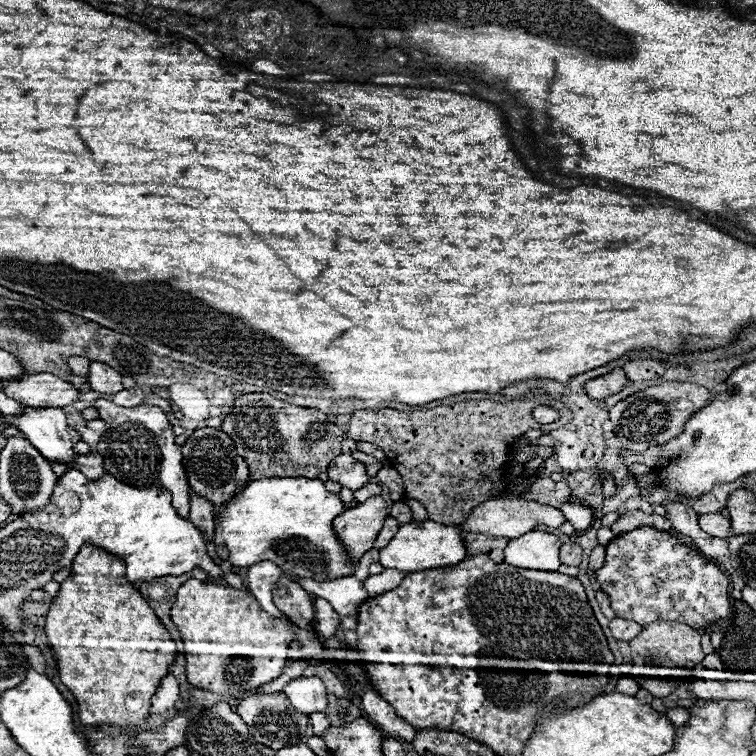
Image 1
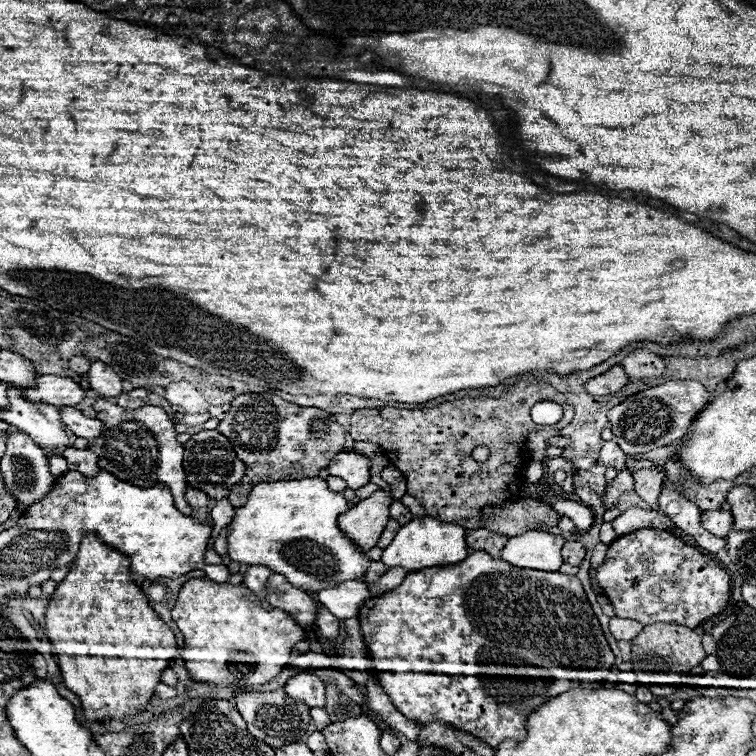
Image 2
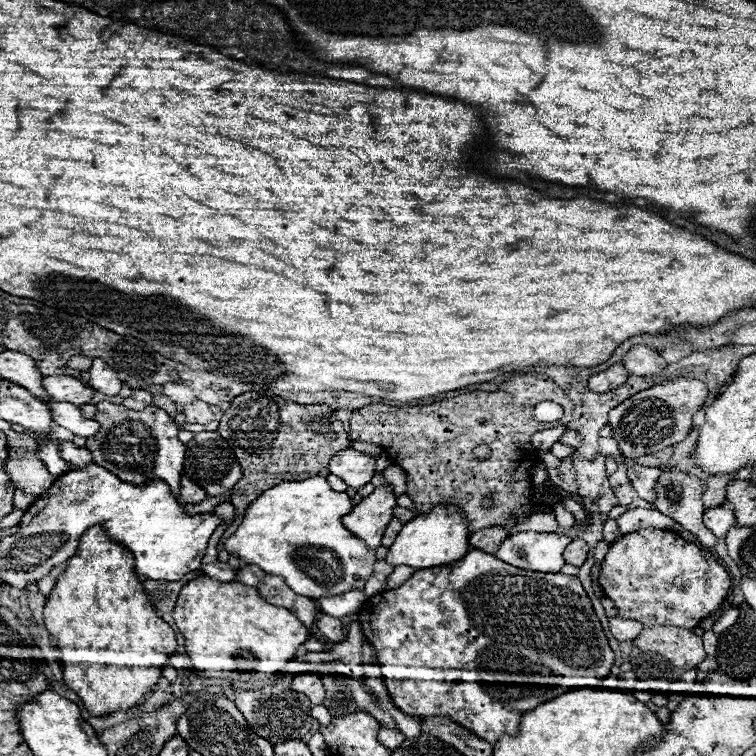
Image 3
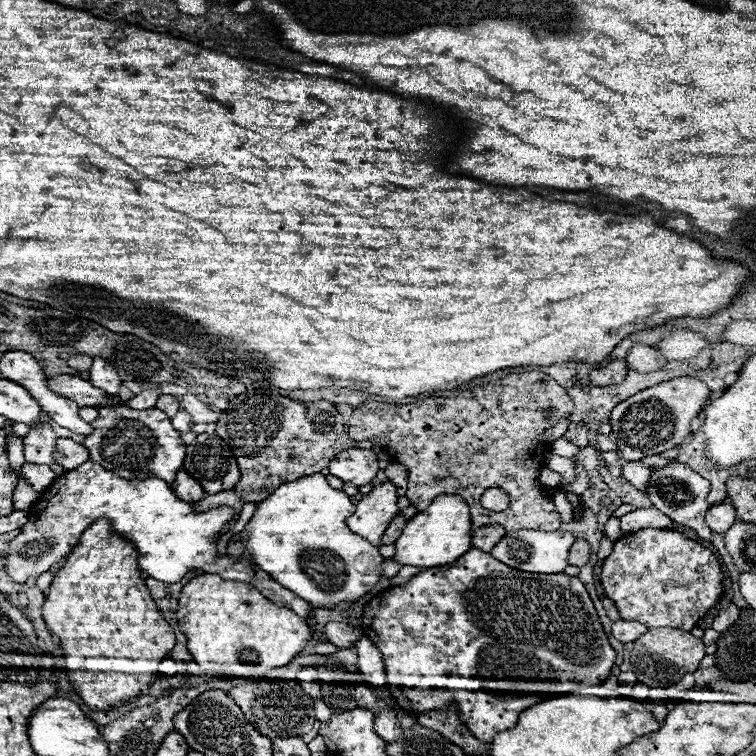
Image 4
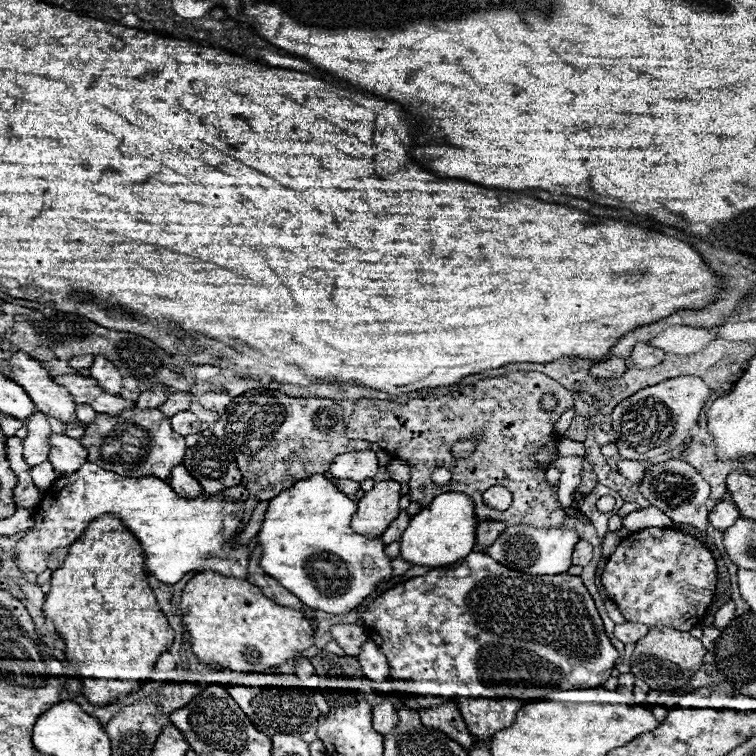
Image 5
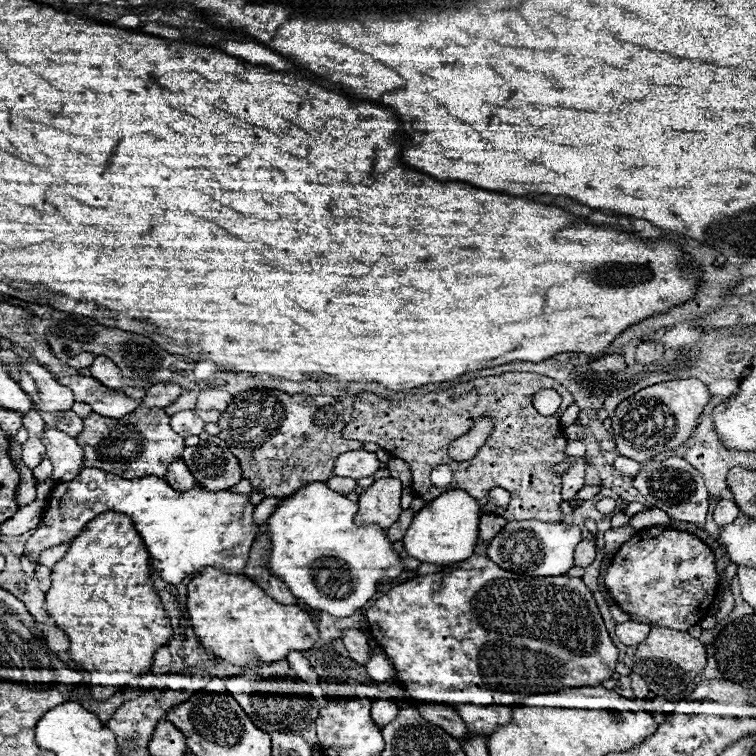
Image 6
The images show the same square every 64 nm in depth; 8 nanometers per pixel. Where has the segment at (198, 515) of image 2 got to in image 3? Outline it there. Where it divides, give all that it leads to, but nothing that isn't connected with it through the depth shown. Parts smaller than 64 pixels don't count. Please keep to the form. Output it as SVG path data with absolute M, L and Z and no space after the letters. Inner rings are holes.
M186 476L182 478L182 498L190 504L200 504L206 498L206 492L202 488L198 488L194 482L186 480Z

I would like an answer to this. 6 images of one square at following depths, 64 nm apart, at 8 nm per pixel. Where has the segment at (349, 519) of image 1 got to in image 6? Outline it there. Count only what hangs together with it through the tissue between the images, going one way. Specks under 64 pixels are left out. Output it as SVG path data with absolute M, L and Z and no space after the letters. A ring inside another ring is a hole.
M380 478L376 480L370 488L364 488L358 500L358 514L354 516L354 522L358 526L368 526L376 524L382 530L390 528L402 508L400 508L400 494L402 494L402 484L396 478Z

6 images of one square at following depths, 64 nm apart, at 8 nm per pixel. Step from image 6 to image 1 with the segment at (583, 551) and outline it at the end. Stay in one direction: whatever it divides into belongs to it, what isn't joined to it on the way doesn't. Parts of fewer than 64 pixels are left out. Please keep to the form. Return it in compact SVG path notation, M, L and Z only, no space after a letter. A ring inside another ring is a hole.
M562 544L560 560L566 566L578 566L582 560L582 548L578 544Z

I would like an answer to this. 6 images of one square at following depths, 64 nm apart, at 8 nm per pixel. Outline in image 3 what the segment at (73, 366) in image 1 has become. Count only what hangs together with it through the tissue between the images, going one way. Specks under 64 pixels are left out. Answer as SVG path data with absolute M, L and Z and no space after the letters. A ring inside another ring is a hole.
M74 356L74 358L68 360L68 366L78 370L78 372L88 372L90 366L92 366L92 360L86 358L86 356Z

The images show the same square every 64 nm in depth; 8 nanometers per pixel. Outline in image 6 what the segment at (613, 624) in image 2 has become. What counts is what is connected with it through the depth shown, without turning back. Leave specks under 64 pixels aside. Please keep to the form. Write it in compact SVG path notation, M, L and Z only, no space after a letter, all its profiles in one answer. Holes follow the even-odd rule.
M624 622L624 624L616 626L616 636L626 646L638 646L640 642L646 640L648 632L650 632L650 626L638 624L638 622Z

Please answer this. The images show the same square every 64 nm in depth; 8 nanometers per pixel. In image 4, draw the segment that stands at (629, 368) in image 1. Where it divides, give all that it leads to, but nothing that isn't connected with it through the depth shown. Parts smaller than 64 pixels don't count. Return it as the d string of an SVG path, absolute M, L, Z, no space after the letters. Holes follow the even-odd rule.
M634 344L626 356L626 364L630 370L638 372L656 372L666 364L666 358L652 346Z

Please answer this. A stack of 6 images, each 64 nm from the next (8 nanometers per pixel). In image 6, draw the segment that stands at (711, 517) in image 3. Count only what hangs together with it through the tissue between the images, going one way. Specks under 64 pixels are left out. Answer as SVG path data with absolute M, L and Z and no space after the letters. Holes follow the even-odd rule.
M720 500L718 506L716 506L716 510L714 510L714 522L720 528L732 524L738 516L740 516L740 508L732 500Z

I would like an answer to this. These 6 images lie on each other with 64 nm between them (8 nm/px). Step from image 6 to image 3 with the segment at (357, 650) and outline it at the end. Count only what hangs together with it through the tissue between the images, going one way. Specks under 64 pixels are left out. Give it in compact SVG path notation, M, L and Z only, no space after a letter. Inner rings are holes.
M322 614L322 616L318 618L318 628L320 628L320 632L322 632L326 638L330 638L332 642L340 642L340 640L344 638L342 622L340 622L338 618L334 618L334 616Z

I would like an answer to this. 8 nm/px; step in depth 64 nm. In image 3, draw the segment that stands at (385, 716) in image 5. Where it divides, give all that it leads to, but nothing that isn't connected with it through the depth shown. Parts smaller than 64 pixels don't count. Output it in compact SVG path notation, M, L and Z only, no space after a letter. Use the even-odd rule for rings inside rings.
M382 726L382 728L380 728L378 738L380 738L380 744L382 744L384 748L388 748L388 750L396 750L396 748L402 744L404 734L402 734L402 732L398 732L398 730L394 730L394 728Z

